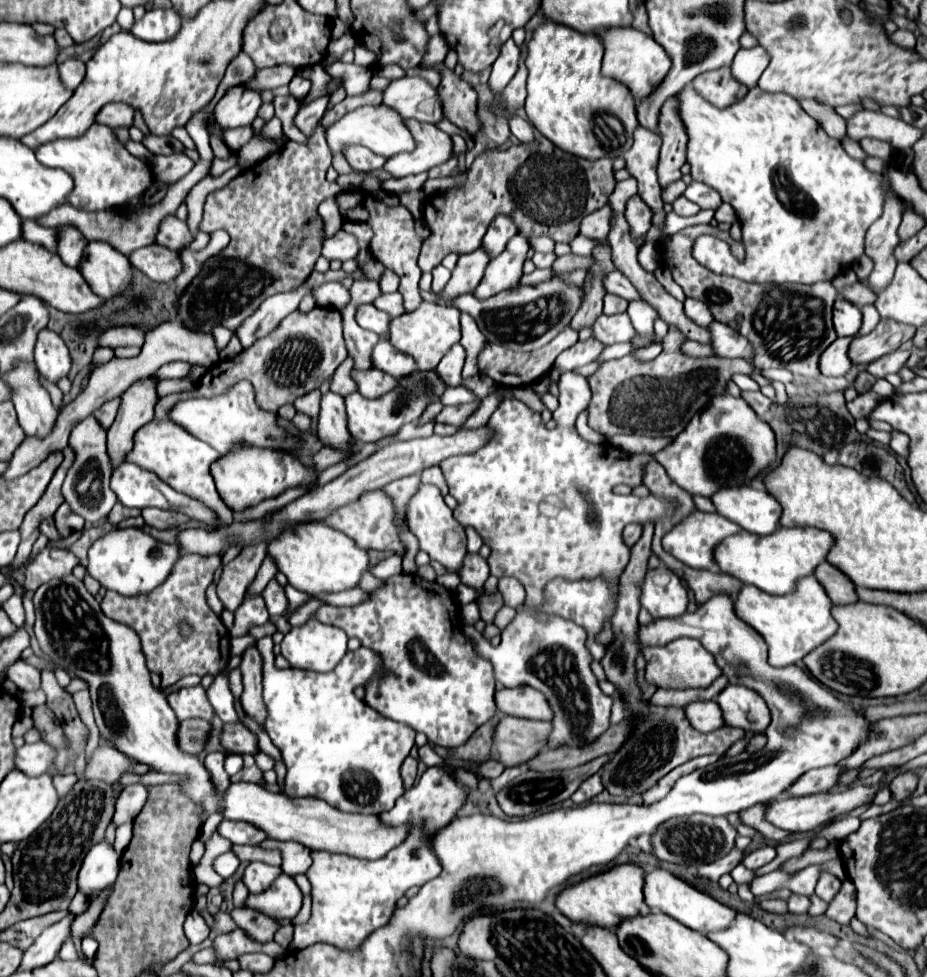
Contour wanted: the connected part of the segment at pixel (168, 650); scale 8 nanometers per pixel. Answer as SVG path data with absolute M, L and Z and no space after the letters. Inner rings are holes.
M180 556L168 578L150 594L122 596L118 592L108 590L100 604L102 612L108 618L130 626L140 636L146 666L150 672L158 672L162 676L162 688L176 684L188 674L216 676L226 668L230 660L228 628L222 624L220 616L210 610L206 602L206 588L210 586L218 566L220 556ZM180 620L192 620L192 628L196 628L196 632L192 632L192 638L180 640Z

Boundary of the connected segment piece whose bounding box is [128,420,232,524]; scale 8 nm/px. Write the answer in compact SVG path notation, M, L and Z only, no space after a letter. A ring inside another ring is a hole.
M152 420L144 428L140 428L140 432L136 432L136 434L138 434L136 444L134 444L132 452L128 454L128 462L134 462L146 470L156 472L158 478L164 480L166 484L170 484L172 488L176 488L176 490L204 502L212 510L216 510L222 524L232 524L232 512L228 510L224 500L220 500L216 486L214 486L214 478L210 474L212 462L222 458L220 452L216 452L214 448L210 448L208 444L204 444L202 440L192 436L188 430L180 428L176 422L170 422L170 420L162 420L162 422Z

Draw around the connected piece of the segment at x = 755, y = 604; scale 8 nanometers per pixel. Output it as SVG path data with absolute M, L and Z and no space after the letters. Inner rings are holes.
M816 576L800 580L800 588L788 596L772 596L756 586L744 586L736 598L736 614L766 640L768 662L776 668L800 664L806 654L836 634L838 622L832 618L832 606L832 600Z

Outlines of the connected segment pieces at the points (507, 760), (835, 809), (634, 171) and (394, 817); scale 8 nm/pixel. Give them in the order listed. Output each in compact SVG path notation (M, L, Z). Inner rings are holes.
M502 716L496 726L494 748L498 752L498 760L504 766L524 766L538 752L548 748L548 738L552 732L550 722Z
M878 784L876 788L866 788L866 786L854 786L846 792L822 792L822 794L812 794L812 796L804 796L804 798L790 798L790 796L784 796L784 798L774 798L772 802L768 802L766 806L766 812L764 812L764 818L766 822L786 830L786 832L808 832L828 820L834 820L862 804L866 804L872 794L876 794L878 790L882 788L882 784Z
M646 128L634 130L634 144L628 152L624 152L626 170L630 176L638 180L638 194L646 204L650 204L654 218L652 224L660 224L664 220L666 212L662 210L664 202L660 196L660 184L658 184L658 150L660 150L660 138L656 132L648 132Z
M432 766L396 800L396 806L390 812L380 814L382 824L410 826L408 836L386 856L364 860L348 854L312 852L314 862L306 872L312 884L312 916L306 924L294 926L294 938L288 948L302 950L318 942L328 942L342 950L356 950L370 932L382 928L390 920L398 898L402 898L410 886L422 886L442 872L440 860L432 850L432 836L456 818L458 810L466 804L466 798L468 788L454 778L454 772L448 766Z

